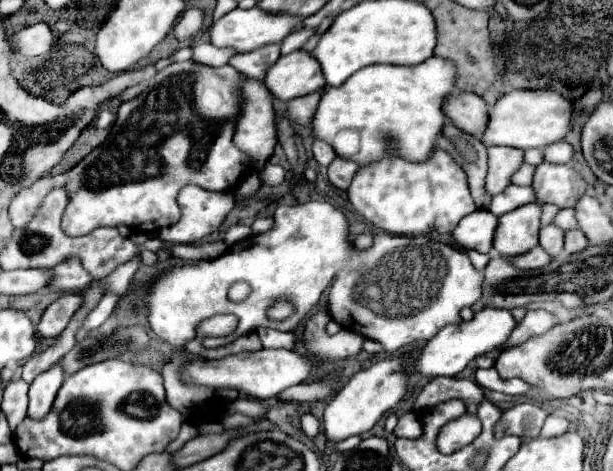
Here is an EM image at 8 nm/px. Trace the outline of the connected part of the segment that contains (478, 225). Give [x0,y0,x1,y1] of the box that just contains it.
[451,210,497,254]

